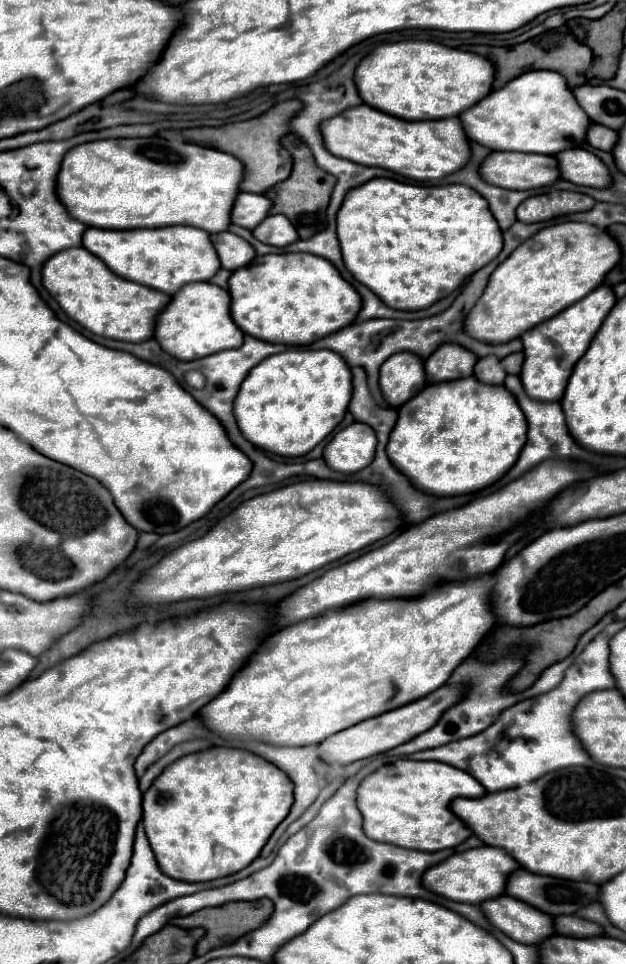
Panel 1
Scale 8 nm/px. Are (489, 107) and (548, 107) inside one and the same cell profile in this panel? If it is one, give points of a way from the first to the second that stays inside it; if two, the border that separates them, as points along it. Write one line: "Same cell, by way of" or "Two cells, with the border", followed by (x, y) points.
Same cell, by way of (518, 106)

